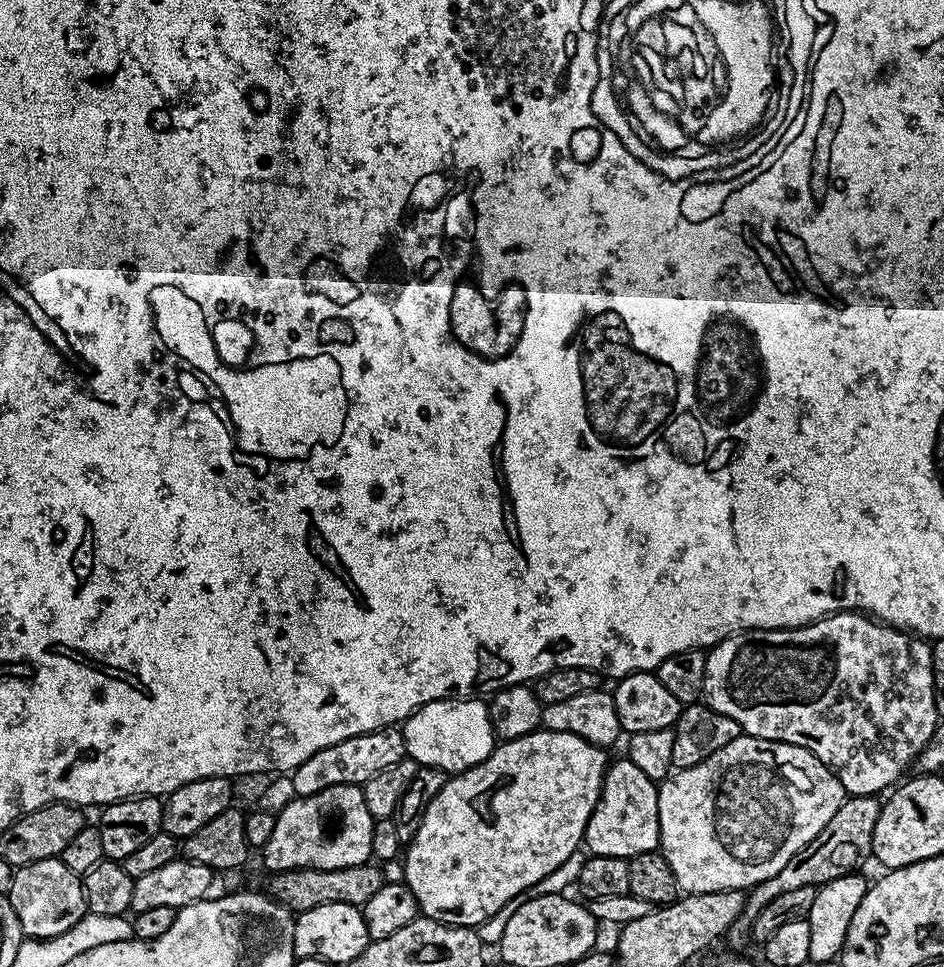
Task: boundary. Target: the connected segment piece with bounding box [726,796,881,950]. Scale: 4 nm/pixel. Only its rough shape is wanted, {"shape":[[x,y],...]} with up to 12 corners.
{"shape":[[848,796],[778,874],[747,893],[740,950],[766,902],[853,875],[872,856],[881,801]]}

